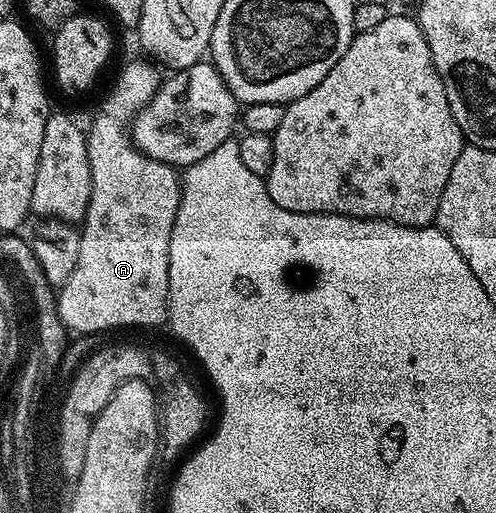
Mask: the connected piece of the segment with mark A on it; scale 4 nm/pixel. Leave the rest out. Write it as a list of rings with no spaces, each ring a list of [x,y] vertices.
[[[147,59],[136,60],[133,64],[128,64],[120,72],[120,77],[116,80],[116,85],[108,92],[108,97],[100,104],[100,109],[96,112],[96,117],[92,120],[92,125],[87,125],[86,135],[88,138],[88,161],[90,162],[90,202],[82,221],[82,231],[80,233],[80,245],[78,246],[78,266],[74,266],[74,274],[59,289],[58,305],[61,322],[69,333],[72,332],[108,332],[111,328],[156,328],[162,325],[168,318],[168,275],[170,274],[170,234],[174,230],[174,218],[178,214],[180,205],[180,186],[182,176],[173,165],[166,162],[158,162],[150,158],[145,152],[139,152],[132,142],[132,120],[136,117],[141,108],[145,108],[154,98],[162,83],[162,76],[159,76],[157,65]]]

